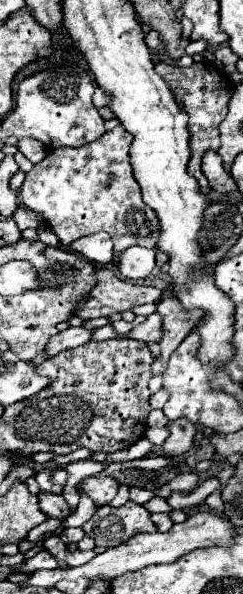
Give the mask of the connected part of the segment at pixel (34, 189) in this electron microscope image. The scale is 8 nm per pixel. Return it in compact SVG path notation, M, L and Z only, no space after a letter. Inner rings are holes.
M117 125L113 131L103 133L97 141L83 145L79 149L73 147L59 147L49 151L49 155L33 165L33 169L25 175L25 181L21 185L21 201L25 207L39 211L45 219L45 223L53 229L53 233L59 237L61 245L69 247L75 239L83 235L91 235L97 231L107 231L115 243L115 251L123 253L131 245L141 245L153 249L157 245L159 235L159 223L143 199L141 199L141 187L133 177L131 161L129 161L129 145L131 135L125 131L125 127Z

